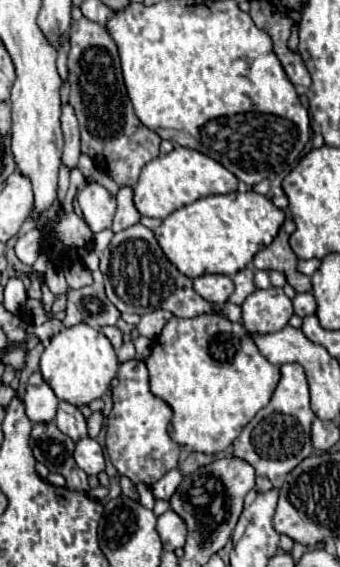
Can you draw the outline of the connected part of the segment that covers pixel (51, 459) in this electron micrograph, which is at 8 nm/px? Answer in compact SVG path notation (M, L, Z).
M55 422L33 424L29 446L37 462L45 464L49 472L57 472L65 476L69 490L77 490L77 492L89 490L87 474L73 460L75 442L67 434L63 434L55 426Z

